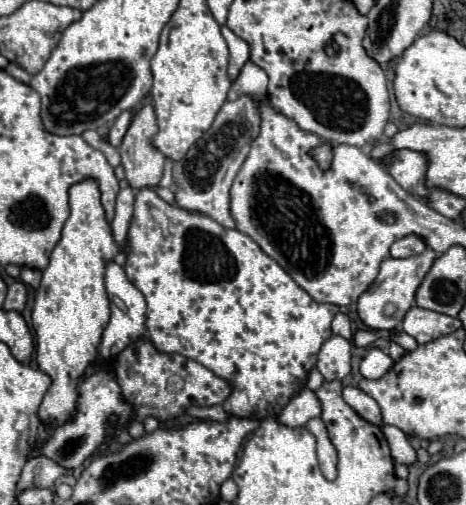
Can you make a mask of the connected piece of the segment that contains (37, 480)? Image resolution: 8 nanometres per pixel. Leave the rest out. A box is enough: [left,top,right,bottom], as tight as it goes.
[18,455,66,489]

